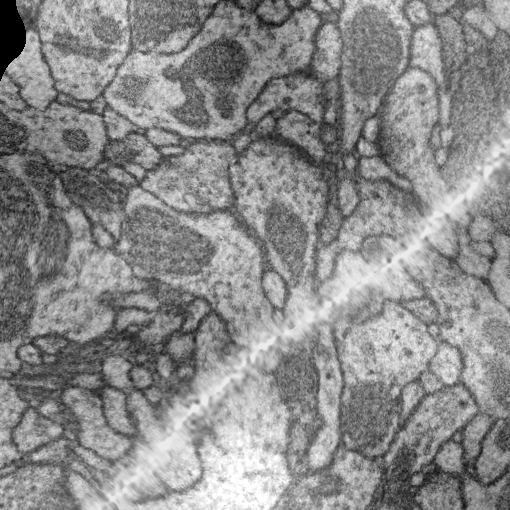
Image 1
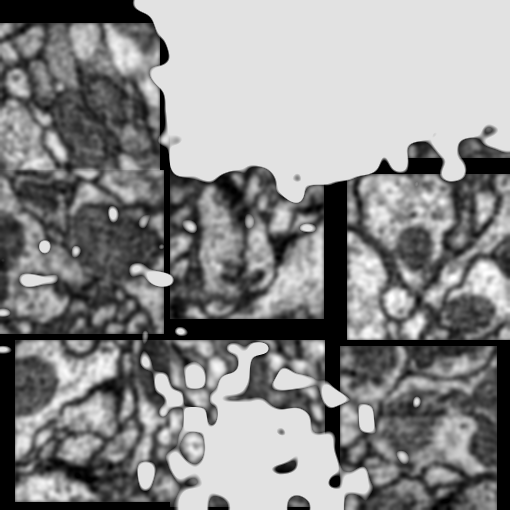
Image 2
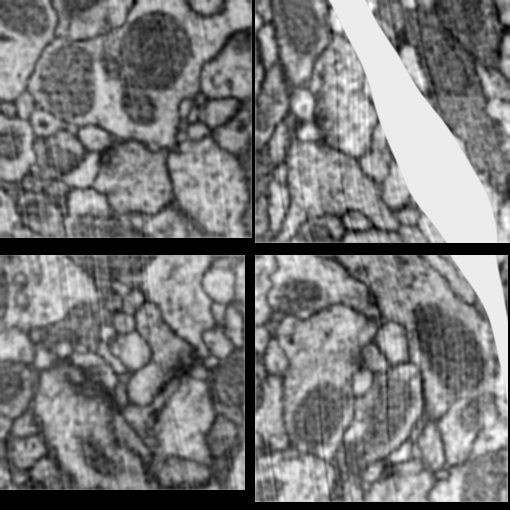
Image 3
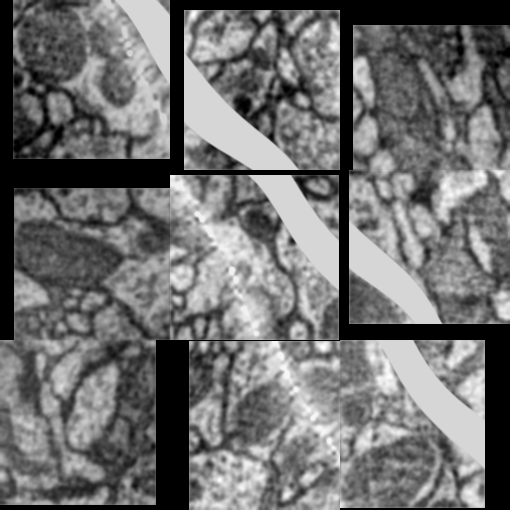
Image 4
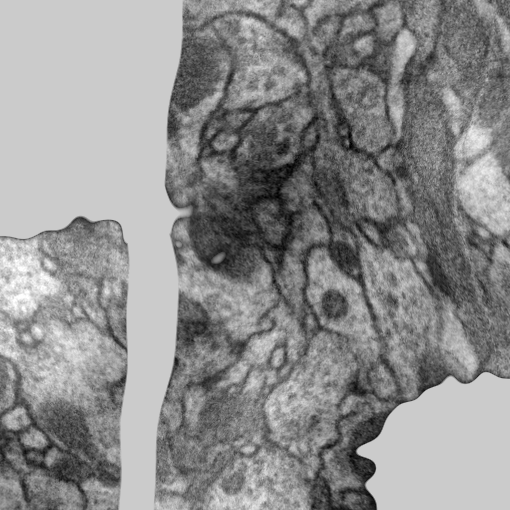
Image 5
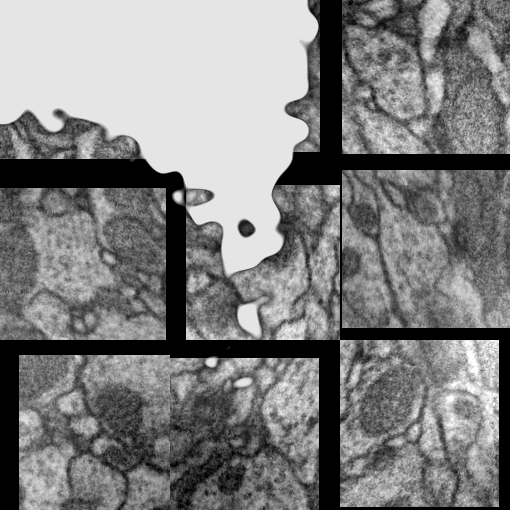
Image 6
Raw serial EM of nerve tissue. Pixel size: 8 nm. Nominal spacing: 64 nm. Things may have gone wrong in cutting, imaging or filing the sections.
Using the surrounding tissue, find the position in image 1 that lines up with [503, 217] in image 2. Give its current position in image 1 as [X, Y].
[360, 215]

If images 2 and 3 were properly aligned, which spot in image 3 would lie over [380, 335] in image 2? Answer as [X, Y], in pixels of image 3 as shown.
[206, 318]

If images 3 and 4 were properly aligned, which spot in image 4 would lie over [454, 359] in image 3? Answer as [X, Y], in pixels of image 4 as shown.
[340, 357]

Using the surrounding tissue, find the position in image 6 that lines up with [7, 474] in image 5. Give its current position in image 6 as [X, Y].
[54, 457]

